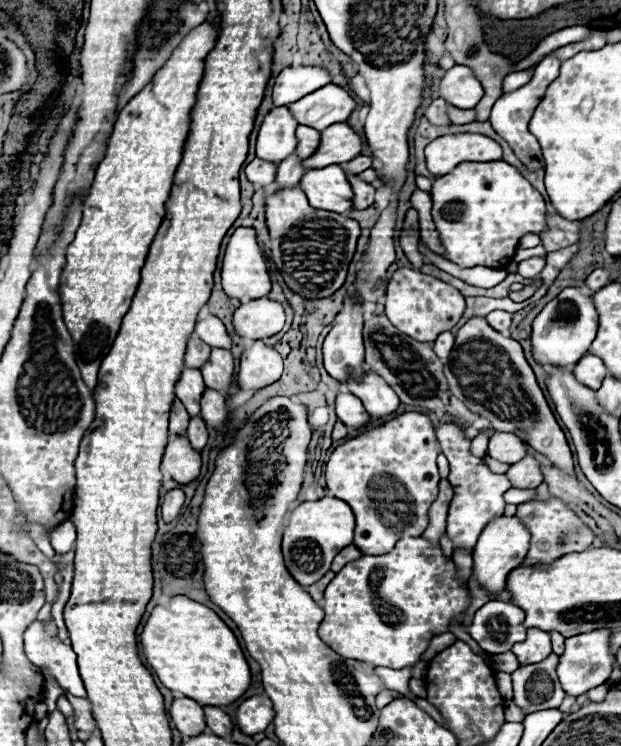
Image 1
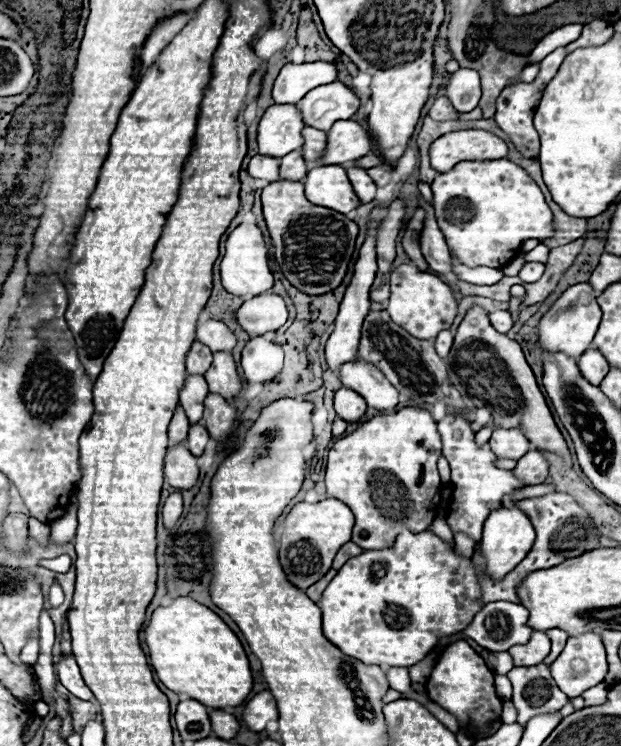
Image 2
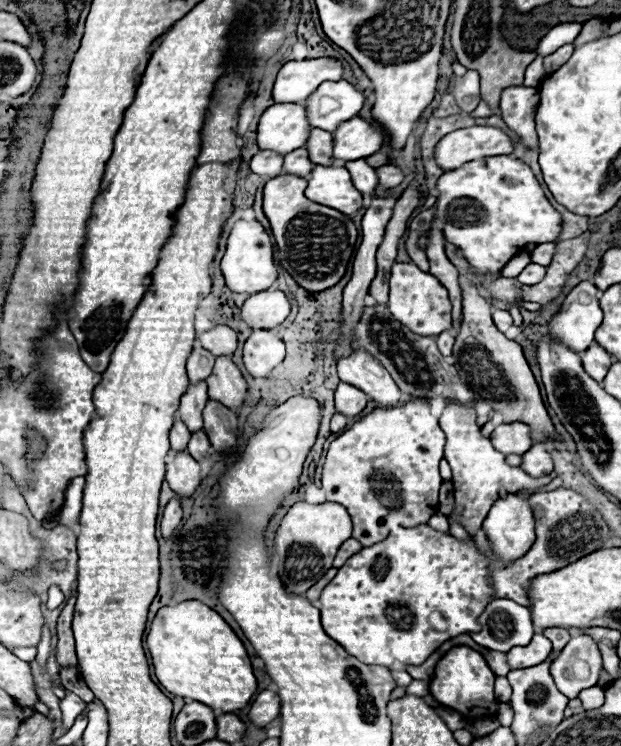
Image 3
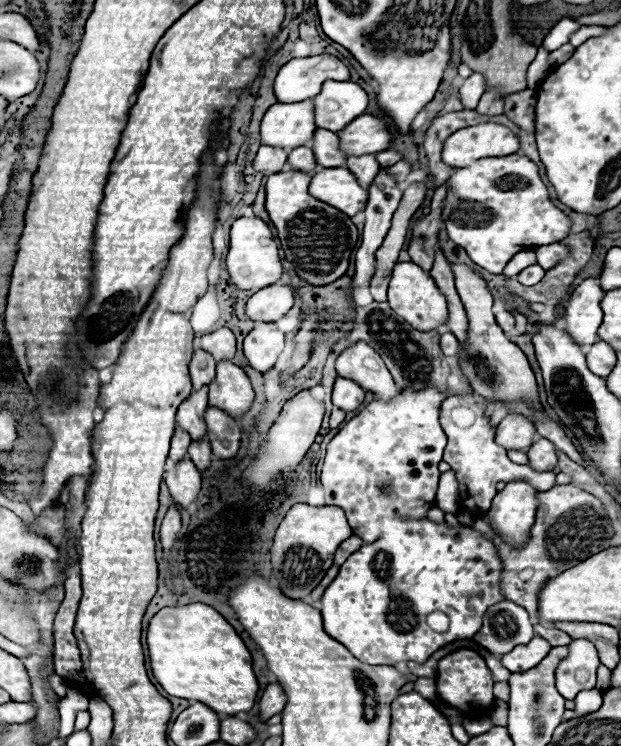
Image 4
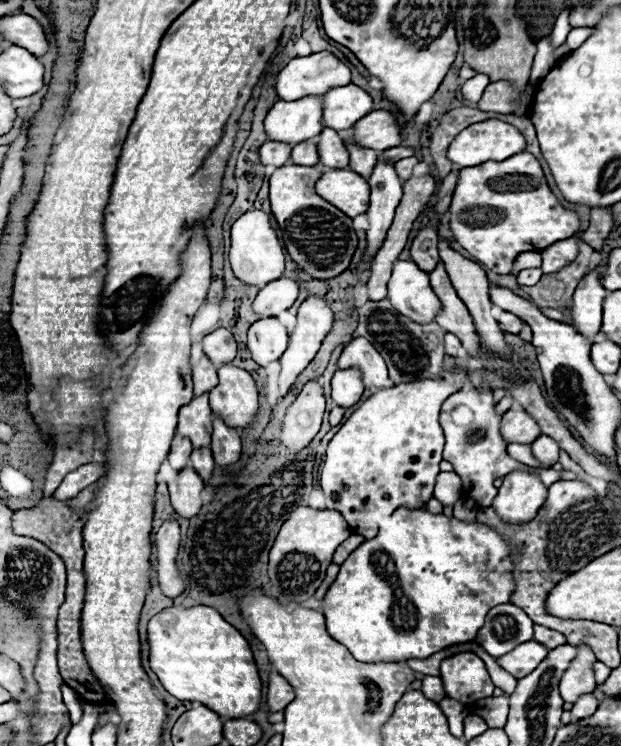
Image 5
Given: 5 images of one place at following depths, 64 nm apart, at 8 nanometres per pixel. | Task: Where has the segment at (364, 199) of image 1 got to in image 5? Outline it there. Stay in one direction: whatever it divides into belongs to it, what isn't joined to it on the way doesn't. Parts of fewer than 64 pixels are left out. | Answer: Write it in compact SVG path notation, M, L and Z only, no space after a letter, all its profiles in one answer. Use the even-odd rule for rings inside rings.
M346 134L344 136L344 142L346 142L346 148L350 152L350 166L354 172L358 172L360 176L368 178L374 164L376 164L376 158L378 158L378 152L372 152L370 148L362 148L356 144L356 140L352 138L352 134Z

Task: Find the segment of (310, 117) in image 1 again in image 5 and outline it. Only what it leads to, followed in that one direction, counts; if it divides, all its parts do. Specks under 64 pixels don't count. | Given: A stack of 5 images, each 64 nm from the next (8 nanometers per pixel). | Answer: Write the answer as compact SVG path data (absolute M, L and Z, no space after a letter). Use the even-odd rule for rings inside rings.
M354 84L336 86L330 92L326 92L322 100L324 100L322 122L326 128L334 130L354 128L354 124L362 120L366 114L370 114L374 108L372 98L360 86Z

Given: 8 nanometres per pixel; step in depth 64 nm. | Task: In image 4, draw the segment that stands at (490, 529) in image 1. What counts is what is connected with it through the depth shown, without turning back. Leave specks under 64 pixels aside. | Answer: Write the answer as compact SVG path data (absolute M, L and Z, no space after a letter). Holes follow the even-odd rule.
M512 480L496 494L490 508L490 524L504 542L526 544L538 508L538 492L524 480Z

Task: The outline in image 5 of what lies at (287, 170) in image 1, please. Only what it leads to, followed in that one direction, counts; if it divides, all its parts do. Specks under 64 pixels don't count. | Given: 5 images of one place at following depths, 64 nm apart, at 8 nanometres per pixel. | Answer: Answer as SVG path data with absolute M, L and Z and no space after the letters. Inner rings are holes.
M304 140L300 144L296 144L292 148L292 164L302 164L302 166L314 166L320 162L320 156L318 156L318 148L316 148L316 142L310 142L310 140Z

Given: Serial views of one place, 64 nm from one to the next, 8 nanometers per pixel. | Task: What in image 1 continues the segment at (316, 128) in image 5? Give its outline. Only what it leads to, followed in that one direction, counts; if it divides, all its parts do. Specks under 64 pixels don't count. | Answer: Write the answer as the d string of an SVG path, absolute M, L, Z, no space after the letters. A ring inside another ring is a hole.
M274 106L258 130L256 156L268 162L282 162L296 150L296 128L300 124L288 106Z

